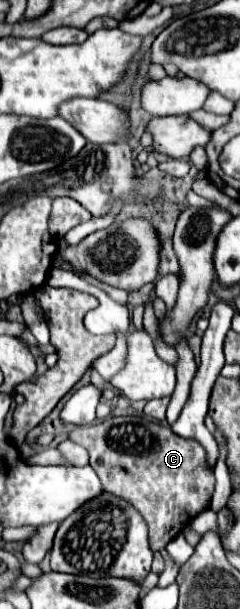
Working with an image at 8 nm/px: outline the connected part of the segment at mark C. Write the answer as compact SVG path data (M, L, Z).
M109 416L99 424L73 428L69 440L89 452L89 464L97 470L103 488L109 494L129 502L145 518L149 528L149 546L153 552L163 550L177 534L181 534L185 528L185 516L201 514L213 494L215 476L205 466L203 446L195 440L185 440L173 434L169 426L163 426L147 416Z

